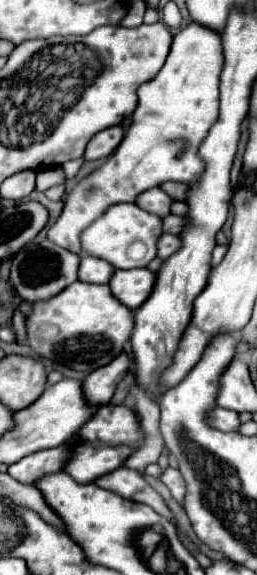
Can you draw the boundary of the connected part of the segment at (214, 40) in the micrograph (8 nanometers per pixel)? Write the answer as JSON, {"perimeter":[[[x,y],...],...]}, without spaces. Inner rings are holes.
{"perimeter":[[[189,23],[175,35],[163,69],[155,79],[141,85],[137,91],[139,105],[123,141],[97,171],[81,179],[67,195],[57,223],[47,231],[49,241],[73,253],[81,253],[81,231],[91,225],[109,205],[135,201],[139,193],[165,181],[187,183],[199,177],[203,171],[203,161],[195,155],[195,151],[219,113],[221,67],[221,35],[217,31],[199,23]],[[179,149],[185,149],[181,157],[177,157]]]}

